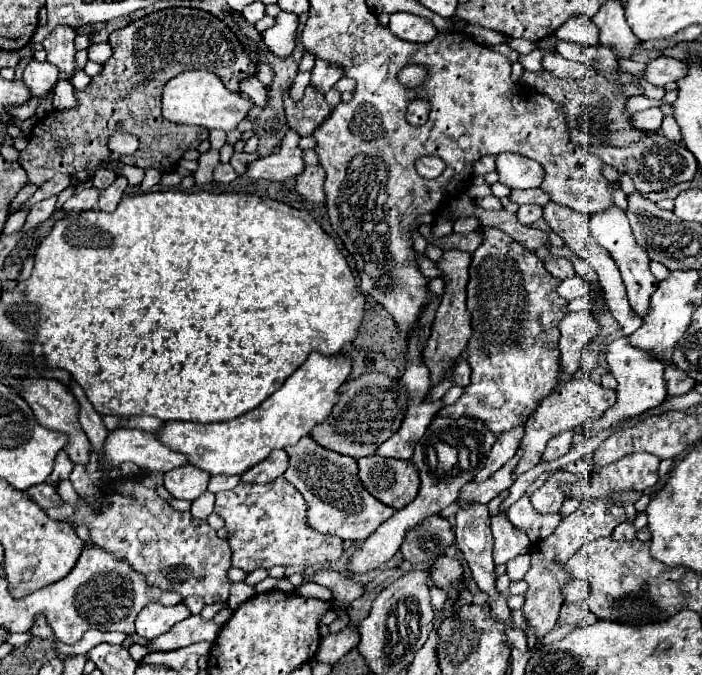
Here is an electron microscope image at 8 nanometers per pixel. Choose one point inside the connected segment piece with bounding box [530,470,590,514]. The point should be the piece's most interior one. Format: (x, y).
(548, 498)

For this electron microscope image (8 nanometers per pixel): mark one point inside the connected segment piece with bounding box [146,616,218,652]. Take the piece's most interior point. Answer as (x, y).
(194, 629)

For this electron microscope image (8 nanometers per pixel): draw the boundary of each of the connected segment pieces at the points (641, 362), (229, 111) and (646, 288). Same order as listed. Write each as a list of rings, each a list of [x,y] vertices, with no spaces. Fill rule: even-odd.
[[[622,336],[622,338],[614,340],[614,342],[608,346],[606,362],[608,362],[610,374],[618,380],[618,386],[616,386],[618,400],[616,400],[616,404],[602,416],[602,420],[584,426],[584,432],[582,432],[580,440],[586,436],[588,430],[604,430],[604,428],[608,428],[610,424],[620,422],[622,418],[640,416],[640,414],[644,414],[646,410],[656,408],[658,404],[662,404],[662,402],[666,400],[666,382],[664,382],[664,368],[666,368],[666,366],[664,366],[660,360],[656,360],[654,356],[650,356],[648,352],[636,350],[634,346],[630,346],[628,336]]]
[[[188,70],[170,78],[162,92],[162,116],[176,124],[202,126],[206,130],[234,130],[238,122],[248,114],[252,102],[236,92],[230,92],[222,80],[208,70]]]
[[[618,206],[614,208],[606,208],[606,212],[596,212],[594,216],[588,218],[588,224],[590,224],[590,232],[594,234],[596,242],[606,248],[610,252],[610,256],[616,260],[618,264],[618,270],[622,274],[622,280],[624,280],[624,286],[626,286],[626,292],[628,292],[628,300],[630,300],[630,306],[640,314],[644,316],[648,312],[648,302],[650,302],[650,296],[654,294],[654,288],[658,288],[658,280],[652,276],[652,272],[648,270],[648,256],[646,256],[646,250],[640,248],[634,240],[634,234],[632,234],[632,228],[628,224],[628,218],[626,218],[626,212],[620,210]]]

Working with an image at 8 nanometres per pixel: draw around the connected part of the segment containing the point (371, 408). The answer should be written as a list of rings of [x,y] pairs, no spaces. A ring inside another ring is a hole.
[[[362,374],[356,380],[342,384],[338,402],[334,404],[330,416],[312,428],[310,436],[324,448],[352,458],[362,458],[376,454],[378,446],[388,440],[402,424],[408,394],[402,382],[392,382],[386,374]]]

